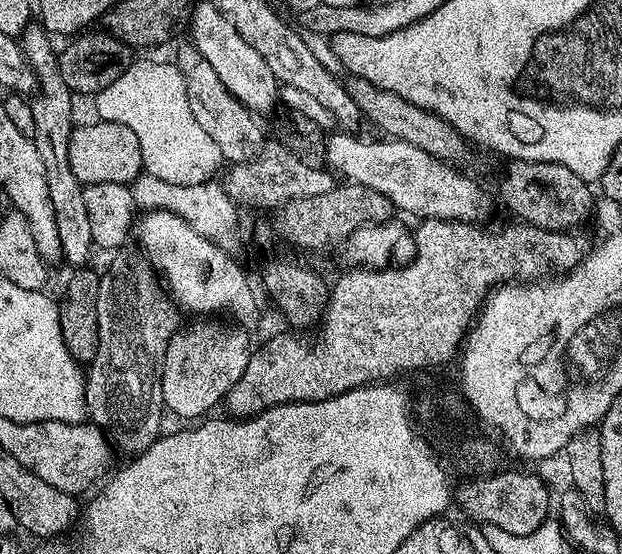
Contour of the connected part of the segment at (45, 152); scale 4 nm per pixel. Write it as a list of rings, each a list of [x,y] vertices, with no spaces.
[[[34,22],[22,36],[19,36],[21,53],[37,79],[37,88],[41,97],[32,101],[35,114],[35,130],[32,134],[33,144],[39,150],[39,158],[43,158],[45,177],[47,178],[47,194],[51,194],[51,210],[55,210],[55,226],[59,226],[59,242],[61,256],[69,266],[85,266],[90,263],[89,251],[95,245],[91,238],[91,222],[87,215],[87,205],[83,202],[83,185],[76,180],[74,171],[68,165],[68,140],[75,127],[73,120],[73,101],[75,96],[69,91],[57,65],[58,49],[53,49],[44,27]]]

